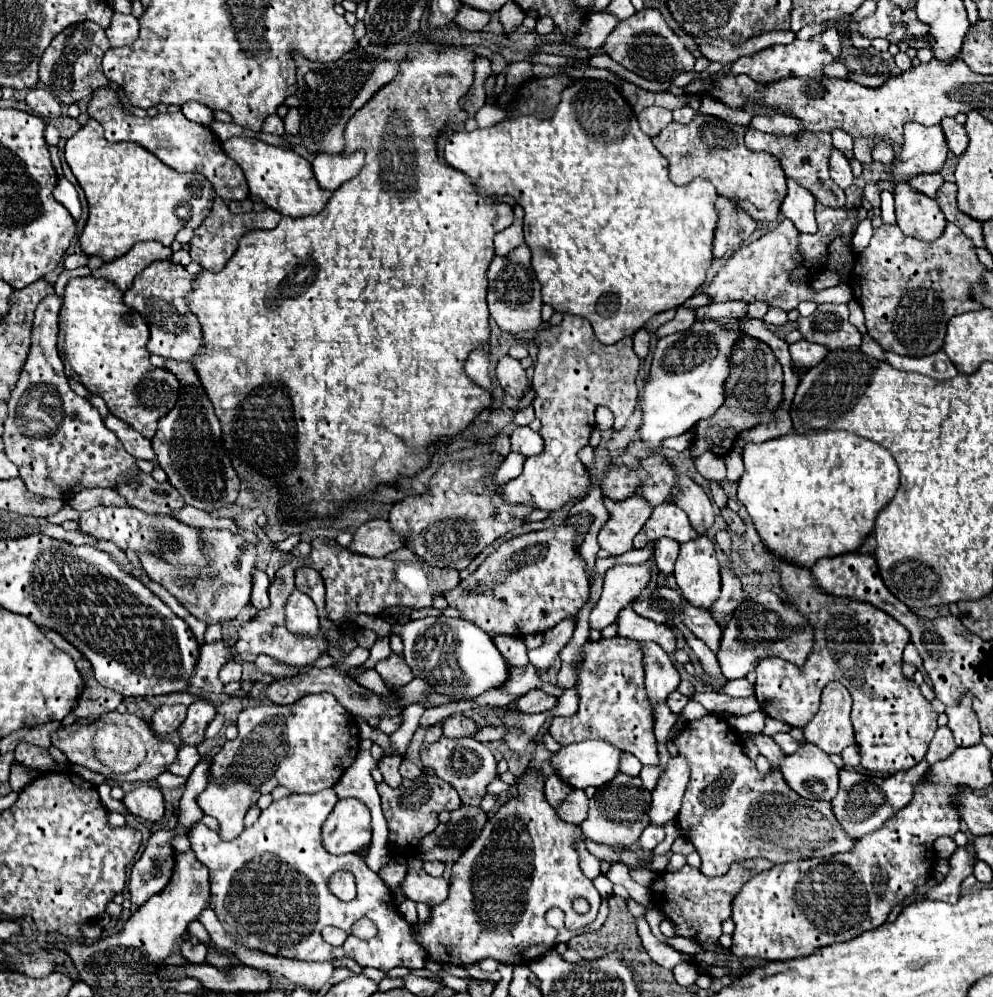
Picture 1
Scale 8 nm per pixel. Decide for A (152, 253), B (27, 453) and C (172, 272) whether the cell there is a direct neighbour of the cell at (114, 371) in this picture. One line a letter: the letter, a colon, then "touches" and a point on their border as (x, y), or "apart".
A: touches (108, 281)
B: touches (57, 334)
C: touches (143, 318)

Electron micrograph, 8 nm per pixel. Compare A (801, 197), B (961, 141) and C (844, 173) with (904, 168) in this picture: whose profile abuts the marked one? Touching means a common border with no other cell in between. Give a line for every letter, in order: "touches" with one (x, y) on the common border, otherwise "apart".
A: apart
B: touches (945, 137)
C: apart

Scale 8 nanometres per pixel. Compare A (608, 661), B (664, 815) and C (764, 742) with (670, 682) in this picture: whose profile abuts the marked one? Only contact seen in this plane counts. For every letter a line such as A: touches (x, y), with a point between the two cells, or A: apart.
A: touches (643, 675)
B: apart
C: apart

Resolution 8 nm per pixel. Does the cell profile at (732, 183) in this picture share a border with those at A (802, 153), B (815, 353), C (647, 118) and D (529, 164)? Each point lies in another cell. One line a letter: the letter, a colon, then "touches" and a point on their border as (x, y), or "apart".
A: touches (764, 152)
B: apart
C: touches (662, 130)
D: touches (690, 180)

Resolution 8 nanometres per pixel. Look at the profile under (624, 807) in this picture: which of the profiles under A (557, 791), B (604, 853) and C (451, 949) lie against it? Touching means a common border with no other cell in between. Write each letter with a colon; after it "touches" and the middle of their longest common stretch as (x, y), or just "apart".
A: apart
B: touches (603, 844)
C: touches (582, 831)

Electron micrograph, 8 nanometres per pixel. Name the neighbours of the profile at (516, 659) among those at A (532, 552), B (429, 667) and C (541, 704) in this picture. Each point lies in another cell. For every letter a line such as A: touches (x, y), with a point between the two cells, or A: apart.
A: touches (508, 635)
B: touches (500, 651)
C: apart

